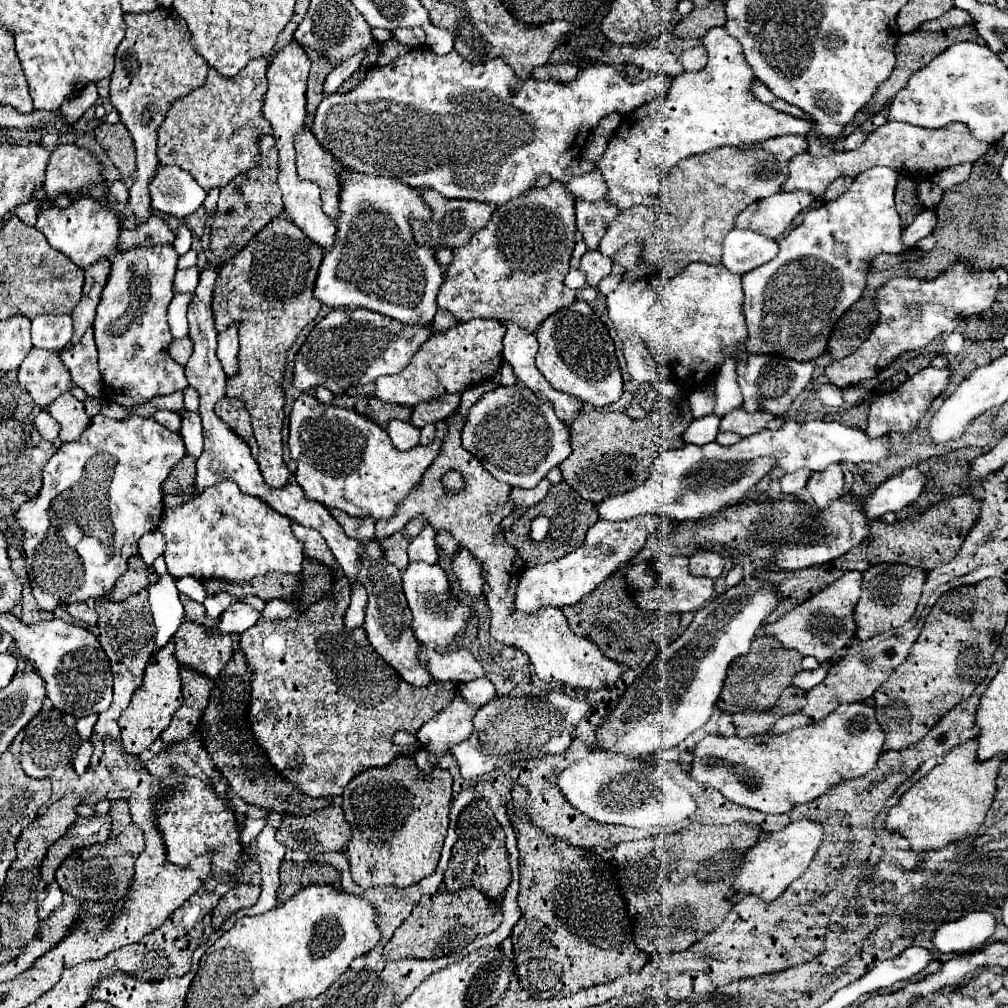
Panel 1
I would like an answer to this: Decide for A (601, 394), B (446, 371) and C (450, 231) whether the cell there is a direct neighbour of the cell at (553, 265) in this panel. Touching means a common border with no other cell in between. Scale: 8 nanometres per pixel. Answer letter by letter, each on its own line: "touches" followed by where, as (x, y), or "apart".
A: touches (554, 312)
B: touches (481, 318)
C: touches (477, 231)

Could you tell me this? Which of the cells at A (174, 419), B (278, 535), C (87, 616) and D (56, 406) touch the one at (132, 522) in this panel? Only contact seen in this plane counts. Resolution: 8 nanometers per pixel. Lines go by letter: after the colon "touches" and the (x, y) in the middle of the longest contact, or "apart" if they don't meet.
A: touches (164, 425)
B: touches (161, 517)
C: touches (77, 601)
D: touches (80, 434)

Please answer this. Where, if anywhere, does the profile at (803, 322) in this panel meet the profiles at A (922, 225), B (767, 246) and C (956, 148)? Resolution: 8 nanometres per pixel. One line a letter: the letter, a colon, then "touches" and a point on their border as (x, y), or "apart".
A: touches (902, 240)
B: touches (766, 262)
C: touches (878, 165)

